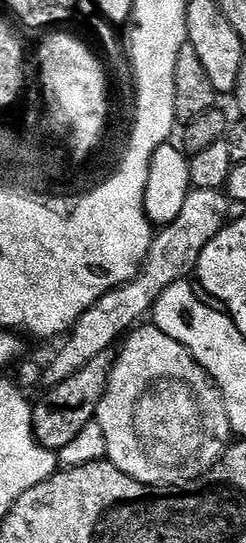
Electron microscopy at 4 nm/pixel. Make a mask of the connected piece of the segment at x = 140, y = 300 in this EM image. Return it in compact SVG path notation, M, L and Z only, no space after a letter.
M189 190L180 212L171 216L172 224L162 228L160 236L157 234L151 240L147 262L140 268L140 273L129 283L103 295L93 307L82 313L80 320L63 340L65 343L61 345L60 352L53 357L52 364L49 362L45 366L43 386L56 387L66 381L66 377L74 377L74 373L90 365L98 353L112 351L143 320L140 318L143 315L145 318L151 312L152 304L156 303L163 291L187 280L195 272L198 257L202 257L202 249L206 249L212 238L226 226L228 207L230 200L223 190Z

